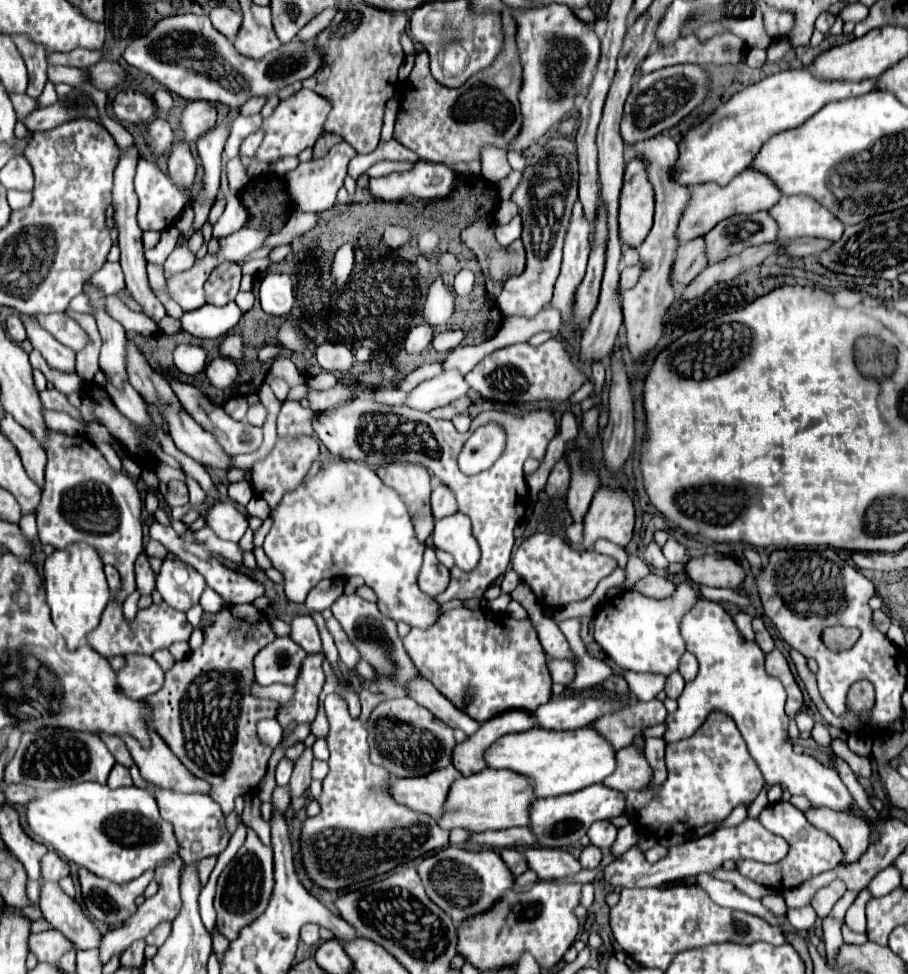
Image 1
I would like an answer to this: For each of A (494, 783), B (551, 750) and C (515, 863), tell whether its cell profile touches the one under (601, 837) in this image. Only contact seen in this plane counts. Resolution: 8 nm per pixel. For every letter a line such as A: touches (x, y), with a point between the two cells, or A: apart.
A: apart
B: apart
C: apart

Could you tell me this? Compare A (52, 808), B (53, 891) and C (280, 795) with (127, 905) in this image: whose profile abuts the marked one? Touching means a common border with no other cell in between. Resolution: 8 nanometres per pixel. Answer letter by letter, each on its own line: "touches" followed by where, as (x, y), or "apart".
A: touches (113, 880)
B: touches (91, 917)
C: apart

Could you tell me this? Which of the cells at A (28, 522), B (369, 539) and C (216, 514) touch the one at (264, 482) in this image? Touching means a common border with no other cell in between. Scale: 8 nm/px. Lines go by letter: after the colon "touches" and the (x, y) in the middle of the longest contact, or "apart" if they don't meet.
A: apart
B: touches (286, 493)
C: apart

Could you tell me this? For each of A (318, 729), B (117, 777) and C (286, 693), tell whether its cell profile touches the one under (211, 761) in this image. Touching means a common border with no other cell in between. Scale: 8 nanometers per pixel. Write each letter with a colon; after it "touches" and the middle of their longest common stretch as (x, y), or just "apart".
A: apart
B: apart
C: touches (262, 697)

